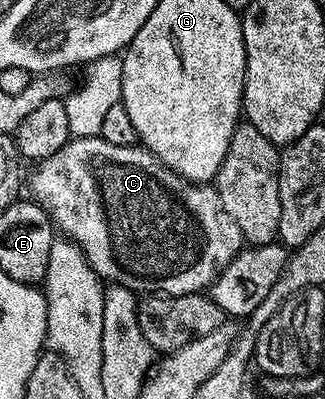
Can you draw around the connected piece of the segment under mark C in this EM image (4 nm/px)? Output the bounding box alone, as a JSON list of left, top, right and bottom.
[30,137,245,296]

